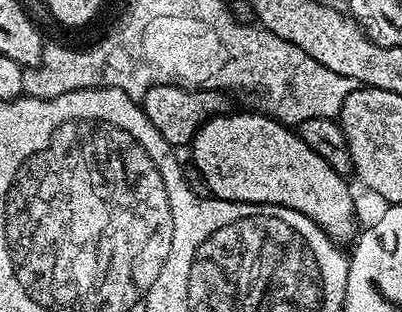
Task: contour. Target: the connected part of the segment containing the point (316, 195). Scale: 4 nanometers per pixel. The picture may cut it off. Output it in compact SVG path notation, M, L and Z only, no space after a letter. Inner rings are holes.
M233 110L228 114L213 116L210 120L206 120L193 136L191 164L199 170L205 179L205 183L210 187L212 195L218 200L232 200L243 204L282 204L291 210L299 210L299 214L307 214L307 218L311 218L311 222L319 225L329 235L330 240L342 242L341 240L350 239L349 241L352 241L358 235L359 223L357 224L357 216L353 213L353 192L349 189L348 184L350 181L339 175L335 170L331 170L331 166L327 162L323 162L323 158L319 158L319 154L315 154L311 150L311 146L307 146L307 142L303 142L292 127L282 124L280 120L272 115L269 116L260 116L257 112L236 112L236 110Z

